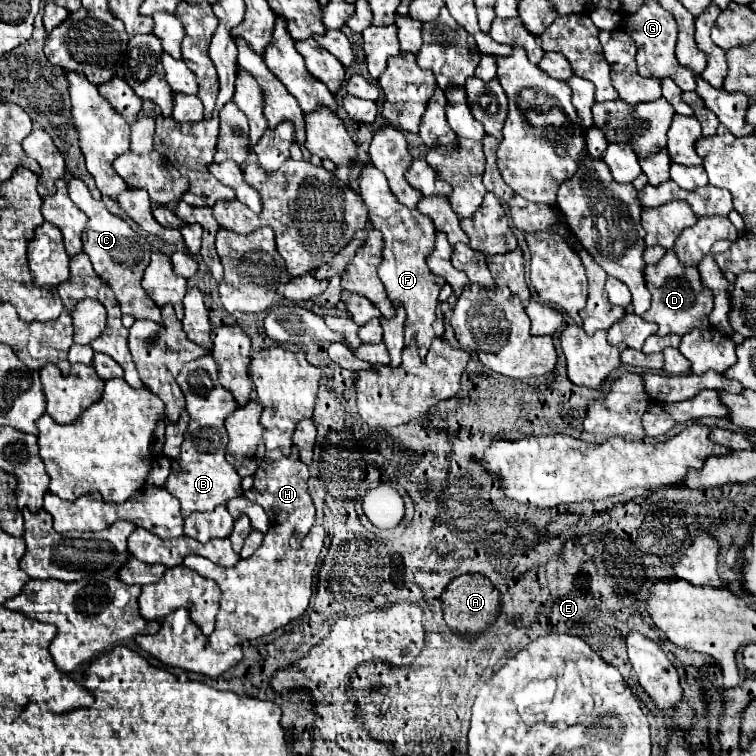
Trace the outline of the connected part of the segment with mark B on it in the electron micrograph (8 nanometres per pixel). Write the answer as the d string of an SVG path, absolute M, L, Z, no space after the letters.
M208 354L194 362L188 362L176 378L186 398L186 410L190 414L190 424L184 434L182 452L172 462L172 470L170 470L170 476L164 488L172 496L178 498L180 512L184 518L190 516L192 512L210 512L218 504L226 504L230 498L242 496L242 488L240 488L242 478L232 470L232 464L228 464L224 456L226 444L228 444L224 418L236 410L236 400L218 382L216 370L218 370L216 362Z

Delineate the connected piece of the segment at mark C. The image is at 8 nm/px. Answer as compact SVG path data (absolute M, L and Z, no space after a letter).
M72 178L68 182L68 192L70 192L70 200L90 218L88 228L84 230L84 236L82 236L84 252L90 256L96 274L114 292L122 314L130 314L136 320L162 322L160 308L152 302L152 298L148 298L148 294L140 286L144 270L148 268L148 262L150 262L150 244L146 242L146 238L136 234L124 220L110 214L102 200L94 200L90 190L86 188L86 184L80 178Z

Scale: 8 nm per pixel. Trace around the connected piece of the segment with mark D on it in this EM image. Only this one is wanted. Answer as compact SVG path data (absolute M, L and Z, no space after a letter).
M668 250L666 256L652 266L646 266L646 284L652 292L652 306L646 314L642 314L644 320L656 322L658 334L678 334L684 336L692 330L708 330L710 328L710 312L712 312L712 292L702 284L698 268L686 268L678 262L674 250Z

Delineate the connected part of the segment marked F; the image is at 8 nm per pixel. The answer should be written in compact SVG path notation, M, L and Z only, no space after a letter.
M364 164L360 168L360 194L368 206L368 218L376 230L384 234L384 252L382 252L382 264L380 264L380 280L386 286L388 298L406 310L406 324L404 324L404 342L414 342L418 346L420 358L428 352L428 346L436 338L432 324L436 320L436 306L438 306L438 292L444 286L444 278L432 274L428 270L426 258L432 254L436 228L432 224L432 218L426 214L420 214L418 210L412 210L396 200L392 194L388 180L384 174L372 164Z

